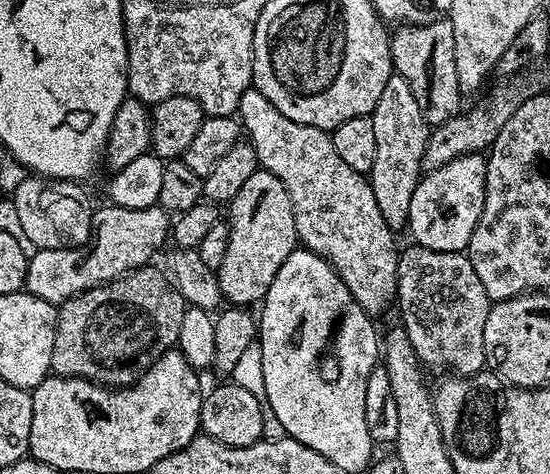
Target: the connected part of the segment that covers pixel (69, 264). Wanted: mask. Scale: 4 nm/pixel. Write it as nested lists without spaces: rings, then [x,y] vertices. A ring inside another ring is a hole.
[[[107,204],[92,216],[94,244],[87,247],[88,258],[67,246],[57,250],[39,250],[28,260],[24,281],[27,293],[42,300],[59,304],[84,290],[92,290],[104,282],[113,282],[131,270],[138,270],[153,261],[148,246],[160,246],[169,237],[170,218],[159,205],[148,208],[122,208]],[[96,244],[96,246],[94,246]]]

